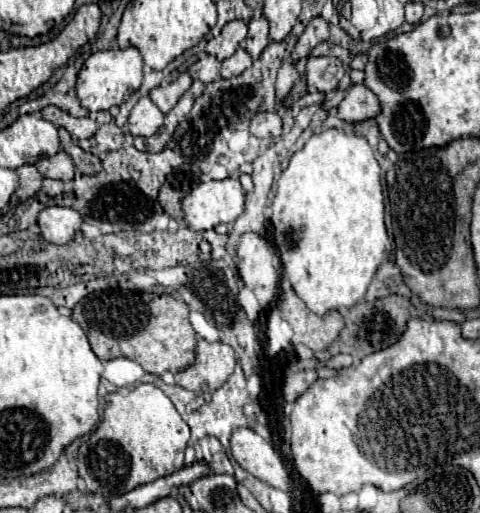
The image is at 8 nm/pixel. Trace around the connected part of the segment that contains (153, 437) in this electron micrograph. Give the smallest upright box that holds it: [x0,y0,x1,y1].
[78,383,190,497]

